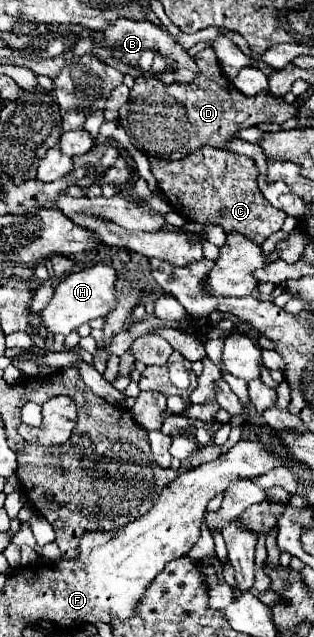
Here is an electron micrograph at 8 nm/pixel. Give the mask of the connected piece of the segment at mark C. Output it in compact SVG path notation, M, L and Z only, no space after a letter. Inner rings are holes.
M203 146L183 160L171 162L151 156L149 164L173 210L191 222L219 224L225 232L239 232L255 244L263 244L271 234L281 230L287 218L283 210L271 206L261 194L257 186L259 170L249 156Z

